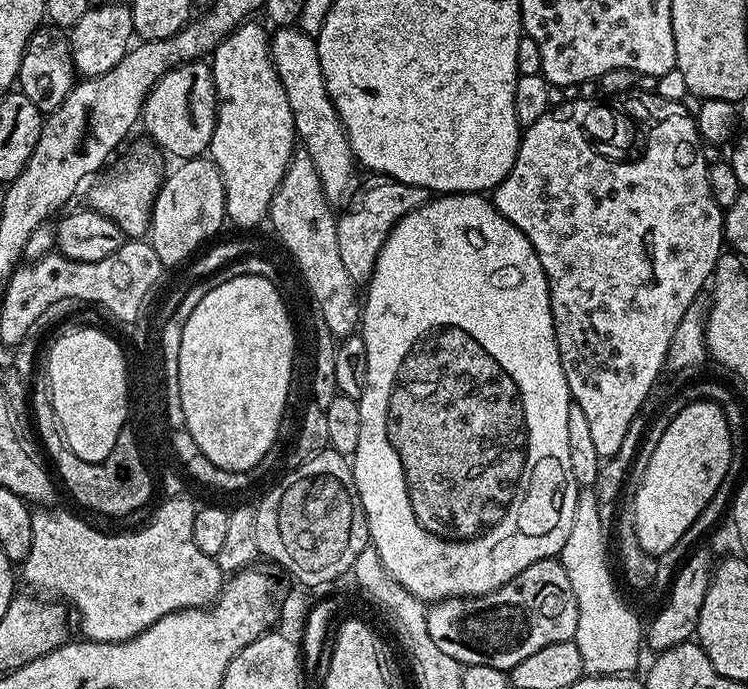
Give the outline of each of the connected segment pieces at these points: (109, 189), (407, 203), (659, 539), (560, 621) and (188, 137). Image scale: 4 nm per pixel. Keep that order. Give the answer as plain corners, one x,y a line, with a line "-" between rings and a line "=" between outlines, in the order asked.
151,143
148,144
140,144
120,161
117,159
88,192
88,200
92,203
89,204
91,211
101,212
106,218
110,218
128,238
140,238
147,233
148,225
152,222
152,207
162,187
162,171
160,172
160,164
156,161
158,152
=
389,179
380,183
384,184
376,184
365,192
358,193
357,191
351,197
352,205
344,213
341,211
336,218
338,254
341,255
346,274
357,284
367,283
369,277
372,276
377,256
393,226
408,212
420,208
430,198
428,189
422,186
410,186
=
693,400
666,427
646,466
646,478
631,497
634,530
642,550
657,558
686,533
728,476
732,461
730,426
715,400
=
553,558
534,562
534,566
526,566
526,570
522,570
522,574
518,574
510,582
503,584
498,590
487,592
484,596
451,596
448,600
435,601
427,609
427,615
430,638
434,642
434,646
438,646
438,650
450,654
450,658
454,658
461,666
481,664
482,666
494,666
498,670
508,672
514,666
518,666
518,662
522,662
525,658
530,658
530,654
535,654
538,650
542,650
542,646
554,646
554,642
566,642
573,639
578,626
578,602
574,598
574,590
570,586
570,578
566,578
566,570
560,565
559,559
=
189,62
171,68
145,98
142,128
143,124
157,149
165,148
170,155
180,156
176,158
181,161
204,156
212,147
216,125
216,87
211,67
204,62

